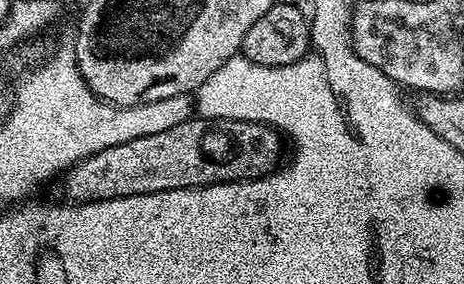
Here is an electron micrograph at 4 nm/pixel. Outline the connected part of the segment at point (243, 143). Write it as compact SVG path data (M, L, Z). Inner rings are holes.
M194 115L189 120L176 123L174 127L168 127L166 131L141 135L140 138L107 147L88 155L83 161L76 162L61 174L62 193L66 196L63 198L70 203L85 203L173 189L202 189L205 185L233 185L244 181L255 181L267 177L283 164L282 141L284 141L283 134L259 121L237 121Z

